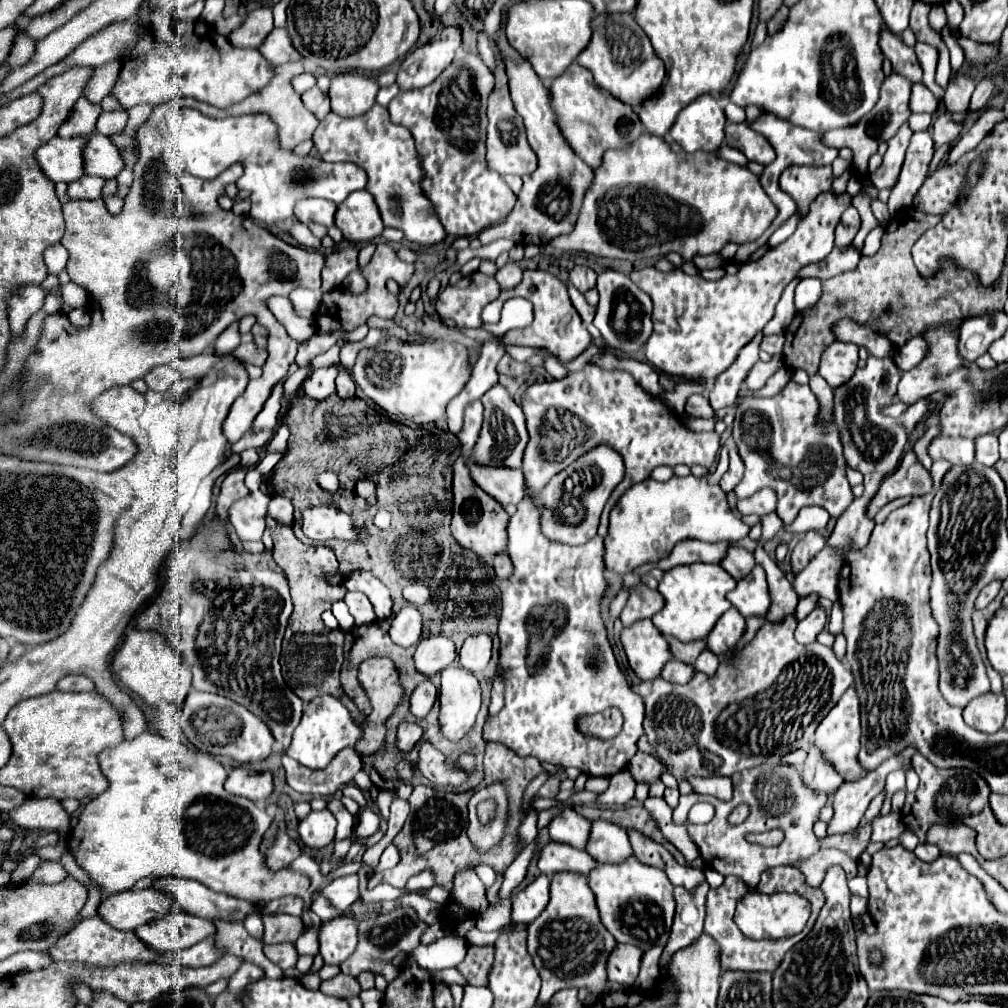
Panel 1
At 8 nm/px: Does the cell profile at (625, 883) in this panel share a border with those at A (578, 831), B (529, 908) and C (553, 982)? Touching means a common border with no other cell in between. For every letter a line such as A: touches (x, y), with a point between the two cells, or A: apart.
A: apart
B: apart
C: touches (598, 911)

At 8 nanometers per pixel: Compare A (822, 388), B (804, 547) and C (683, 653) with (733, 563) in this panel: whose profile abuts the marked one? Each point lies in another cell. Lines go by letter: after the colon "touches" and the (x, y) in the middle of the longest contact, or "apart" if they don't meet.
A: apart
B: apart
C: apart

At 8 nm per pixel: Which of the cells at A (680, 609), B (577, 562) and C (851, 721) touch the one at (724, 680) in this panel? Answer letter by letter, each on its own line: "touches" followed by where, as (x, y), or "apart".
A: apart
B: touches (645, 712)
C: touches (829, 710)

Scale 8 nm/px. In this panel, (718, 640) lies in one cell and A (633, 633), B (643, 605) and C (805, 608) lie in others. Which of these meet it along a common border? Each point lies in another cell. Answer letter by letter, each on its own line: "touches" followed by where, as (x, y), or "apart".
A: apart
B: apart
C: apart

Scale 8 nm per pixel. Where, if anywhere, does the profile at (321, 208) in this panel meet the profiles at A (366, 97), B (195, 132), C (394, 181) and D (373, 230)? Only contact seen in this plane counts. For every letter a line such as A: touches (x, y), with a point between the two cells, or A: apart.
A: apart
B: touches (312, 197)
C: apart
D: touches (334, 214)

